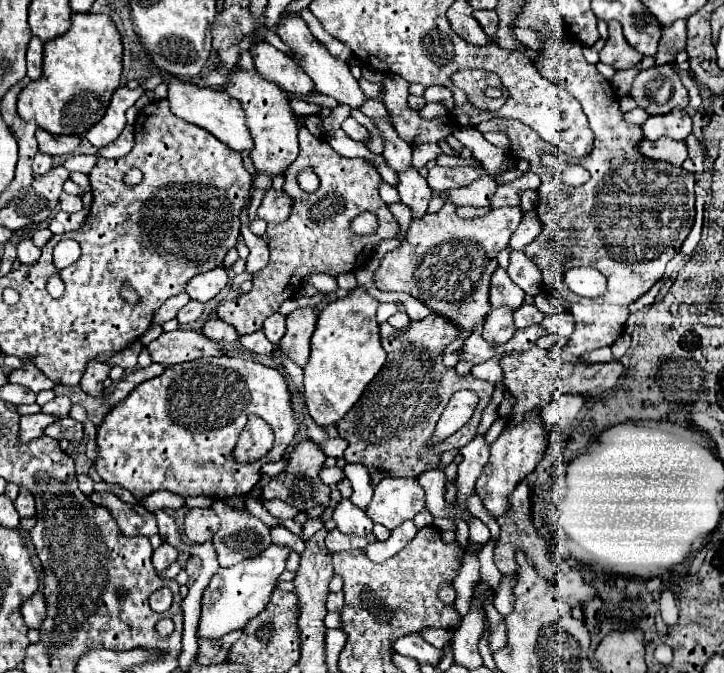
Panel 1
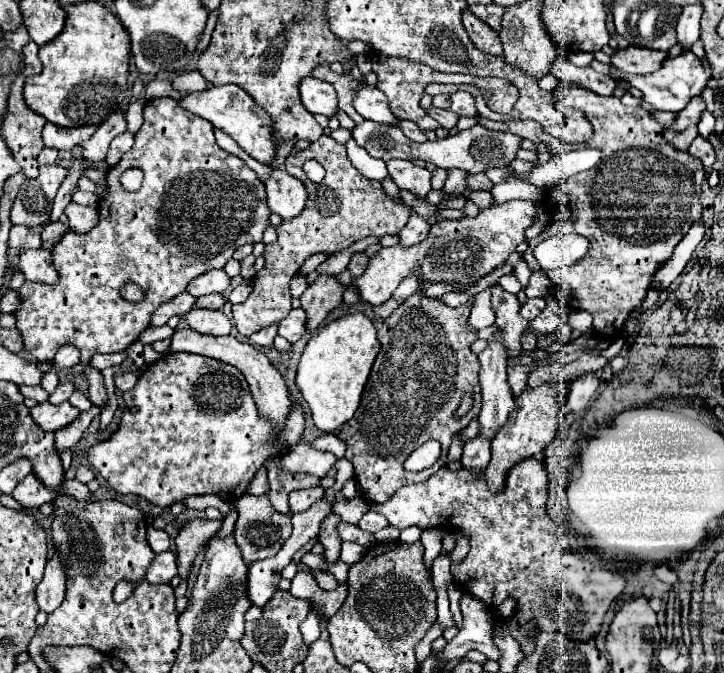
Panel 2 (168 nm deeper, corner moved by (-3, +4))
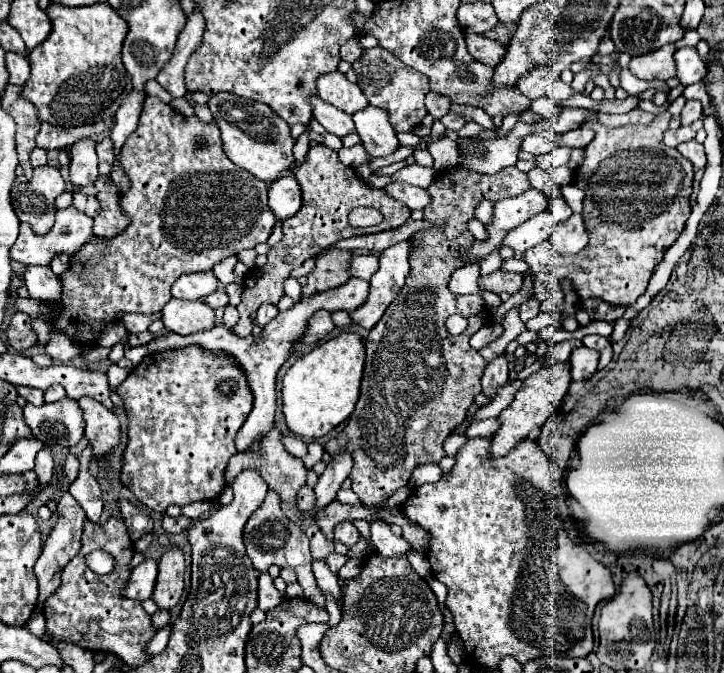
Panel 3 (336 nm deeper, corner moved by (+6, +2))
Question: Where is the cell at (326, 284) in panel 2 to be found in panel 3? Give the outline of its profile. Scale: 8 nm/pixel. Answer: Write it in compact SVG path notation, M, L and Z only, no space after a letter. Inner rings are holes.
M333 249L333 251L319 255L315 269L307 275L307 285L303 287L301 295L303 297L317 295L317 293L327 291L331 287L339 287L339 285L347 283L351 277L347 273L349 259L351 259L351 253L339 251L339 249Z

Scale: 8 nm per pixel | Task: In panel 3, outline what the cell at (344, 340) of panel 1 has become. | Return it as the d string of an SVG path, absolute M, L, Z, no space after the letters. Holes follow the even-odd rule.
M343 331L299 357L283 377L283 413L287 427L301 437L323 437L355 409L365 363L365 343L357 333Z

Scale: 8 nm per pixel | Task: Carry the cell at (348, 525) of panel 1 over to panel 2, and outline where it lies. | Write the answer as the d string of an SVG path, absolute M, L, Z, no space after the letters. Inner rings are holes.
M368 511L368 513L364 513L364 517L360 519L358 527L364 529L364 531L368 531L368 533L376 533L376 531L388 527L388 521L386 521L386 517L382 517L380 513Z

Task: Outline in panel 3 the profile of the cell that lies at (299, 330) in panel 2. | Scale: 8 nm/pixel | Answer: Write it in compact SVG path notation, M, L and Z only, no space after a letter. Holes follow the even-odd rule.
M315 311L311 315L311 319L307 321L307 329L303 333L303 337L299 339L301 343L315 343L319 339L323 339L331 329L333 329L333 321L331 321L331 313L329 311Z

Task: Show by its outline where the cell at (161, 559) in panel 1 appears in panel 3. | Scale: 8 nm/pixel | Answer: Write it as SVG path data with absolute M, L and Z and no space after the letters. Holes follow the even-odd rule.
M149 559L139 563L131 573L131 579L125 587L125 595L129 595L129 599L139 599L139 601L151 597L155 589L155 579L157 579L157 561Z

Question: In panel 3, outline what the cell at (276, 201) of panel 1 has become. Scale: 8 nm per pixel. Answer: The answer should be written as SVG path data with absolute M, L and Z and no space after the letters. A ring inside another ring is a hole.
M285 175L275 179L269 185L269 207L277 219L285 221L295 215L301 207L301 189L293 175Z

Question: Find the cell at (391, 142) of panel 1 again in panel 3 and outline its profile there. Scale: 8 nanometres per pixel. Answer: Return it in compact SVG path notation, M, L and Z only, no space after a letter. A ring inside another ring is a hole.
M395 181L395 183L389 183L389 185L385 187L385 191L387 191L389 197L405 203L411 211L413 211L413 209L423 209L423 207L429 203L427 191L421 189L421 187L415 187L415 185L407 185L407 183Z

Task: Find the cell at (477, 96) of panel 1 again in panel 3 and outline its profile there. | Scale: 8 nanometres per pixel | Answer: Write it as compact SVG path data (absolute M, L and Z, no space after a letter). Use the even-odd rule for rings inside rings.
M373 47L363 51L361 59L353 63L353 69L359 75L359 87L367 95L369 103L375 107L383 107L389 111L389 121L395 131L411 131L421 123L421 119L427 115L423 99L429 91L429 79L415 71L413 67L401 63L395 55L381 47ZM385 83L385 85L381 85Z

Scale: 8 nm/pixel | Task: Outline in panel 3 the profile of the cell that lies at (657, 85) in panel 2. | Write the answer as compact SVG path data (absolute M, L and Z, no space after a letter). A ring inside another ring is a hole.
M683 47L675 51L675 63L677 63L677 79L681 85L691 85L697 81L703 81L707 67L703 59L697 55L695 47Z

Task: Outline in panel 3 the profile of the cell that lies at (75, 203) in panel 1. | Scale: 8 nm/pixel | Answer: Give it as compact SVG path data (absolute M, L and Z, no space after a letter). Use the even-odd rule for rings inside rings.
M67 207L67 209L59 209L55 215L55 225L53 231L39 237L35 235L31 227L27 223L21 223L19 227L19 237L11 247L11 259L23 263L23 265L49 265L55 253L65 253L65 255L73 255L75 251L81 249L83 243L87 243L93 235L93 219L81 211L77 211L75 207Z

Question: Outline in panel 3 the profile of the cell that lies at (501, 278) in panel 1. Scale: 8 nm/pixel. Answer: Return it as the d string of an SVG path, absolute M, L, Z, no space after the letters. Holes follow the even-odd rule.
M499 355L497 359L489 361L485 371L483 371L483 377L481 377L481 385L483 385L483 393L487 397L495 397L495 391L499 385L507 383L507 373L509 373L509 361L507 361L507 355Z

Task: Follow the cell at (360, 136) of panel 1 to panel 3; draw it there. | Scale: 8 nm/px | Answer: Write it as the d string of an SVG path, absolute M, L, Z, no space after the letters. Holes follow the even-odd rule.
M341 71L321 75L317 79L317 93L321 99L325 99L327 103L335 105L337 109L341 109L345 113L355 113L355 111L367 107L365 93L359 89L357 83L347 81L345 73L341 73Z

